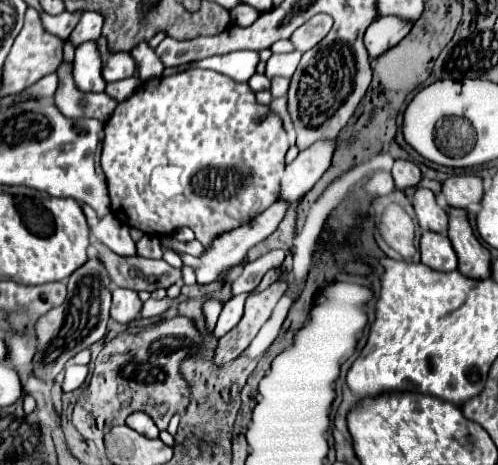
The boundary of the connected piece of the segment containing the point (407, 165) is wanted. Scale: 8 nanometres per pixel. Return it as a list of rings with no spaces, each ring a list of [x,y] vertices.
[[[396,161],[394,167],[392,167],[392,177],[394,177],[396,187],[400,191],[404,191],[408,187],[416,187],[420,183],[420,179],[422,179],[422,173],[410,161]]]

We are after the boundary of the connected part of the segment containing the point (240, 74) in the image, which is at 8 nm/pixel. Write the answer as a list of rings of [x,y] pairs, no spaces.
[[[236,51],[228,55],[214,55],[214,57],[200,59],[194,63],[194,67],[218,71],[238,83],[246,83],[254,75],[258,61],[260,59],[256,51]]]

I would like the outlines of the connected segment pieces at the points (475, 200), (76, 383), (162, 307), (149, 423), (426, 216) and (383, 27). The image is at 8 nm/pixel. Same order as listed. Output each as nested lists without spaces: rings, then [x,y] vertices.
[[[454,175],[442,183],[442,197],[448,207],[466,209],[478,205],[482,193],[482,179],[476,175]]]
[[[68,365],[62,389],[64,391],[74,391],[74,389],[82,387],[84,381],[86,381],[86,377],[88,377],[88,371],[90,371],[88,365]]]
[[[164,297],[164,299],[148,299],[142,307],[142,317],[156,317],[156,315],[162,315],[170,309],[172,303],[176,303],[180,299],[170,299],[170,297]]]
[[[142,411],[130,413],[128,419],[126,419],[126,425],[132,427],[134,431],[138,431],[140,435],[148,437],[148,439],[156,439],[158,437],[158,427],[154,425],[152,417],[148,417],[148,413],[142,413]]]
[[[418,189],[414,195],[414,211],[416,211],[416,219],[422,231],[434,231],[434,233],[442,233],[448,229],[448,217],[446,211],[438,205],[436,197],[432,191],[428,189]]]
[[[398,17],[376,19],[364,35],[364,45],[368,49],[370,59],[376,59],[390,47],[396,47],[396,43],[408,35],[410,27],[412,27],[410,21],[400,21]]]

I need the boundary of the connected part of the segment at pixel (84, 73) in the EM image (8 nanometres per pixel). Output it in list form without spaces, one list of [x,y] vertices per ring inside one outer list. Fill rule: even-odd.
[[[84,41],[76,47],[74,81],[80,91],[104,91],[106,81],[102,77],[102,57],[96,41]]]

